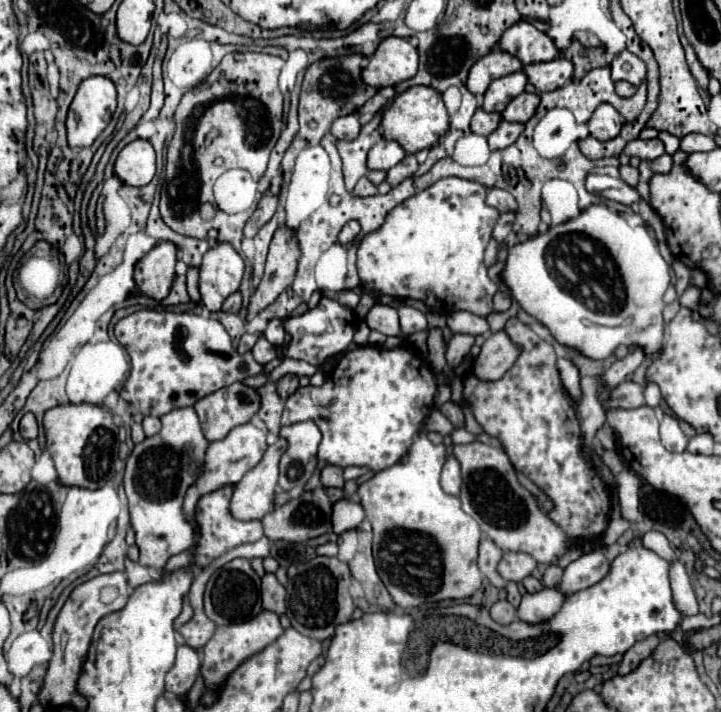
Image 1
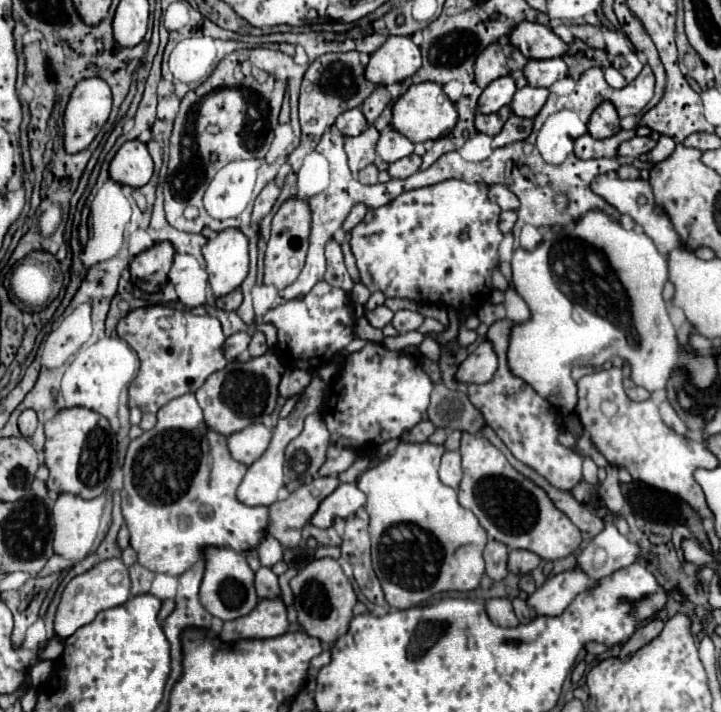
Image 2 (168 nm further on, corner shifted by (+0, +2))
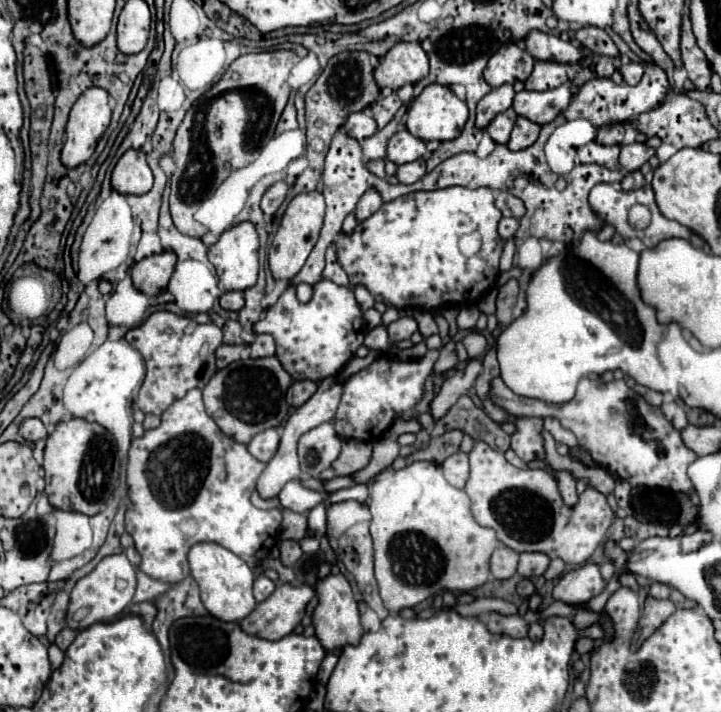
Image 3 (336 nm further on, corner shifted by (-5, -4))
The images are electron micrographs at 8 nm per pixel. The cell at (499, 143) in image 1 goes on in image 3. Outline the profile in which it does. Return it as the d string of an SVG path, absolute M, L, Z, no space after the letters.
M519 116L517 122L515 122L515 128L513 128L513 132L511 132L511 138L509 138L507 148L509 148L509 150L523 150L523 148L529 148L529 146L537 140L539 130L541 130L539 124L531 122L531 120L523 118L523 116Z

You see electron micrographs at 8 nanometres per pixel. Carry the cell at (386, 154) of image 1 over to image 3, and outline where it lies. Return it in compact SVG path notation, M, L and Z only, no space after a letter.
M407 130L397 132L387 144L387 158L397 166L419 160L425 154L425 142L409 134Z

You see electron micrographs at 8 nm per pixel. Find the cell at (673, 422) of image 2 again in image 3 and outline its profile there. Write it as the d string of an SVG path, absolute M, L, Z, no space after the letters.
M671 402L671 404L661 404L661 412L665 414L665 418L677 428L677 430L681 430L681 428L685 428L685 424L687 424L687 418L685 418L685 410L677 404L677 402Z

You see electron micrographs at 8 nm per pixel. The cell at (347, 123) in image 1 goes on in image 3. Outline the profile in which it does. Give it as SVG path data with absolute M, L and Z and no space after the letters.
M355 112L355 114L349 114L343 130L355 140L363 140L377 132L377 122L373 120L373 116L369 116L369 112Z

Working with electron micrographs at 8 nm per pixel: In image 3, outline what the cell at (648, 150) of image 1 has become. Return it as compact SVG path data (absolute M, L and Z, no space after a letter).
M635 142L635 144L629 144L629 146L621 146L619 164L627 172L633 172L633 170L639 170L641 164L645 164L651 156L655 156L655 148Z

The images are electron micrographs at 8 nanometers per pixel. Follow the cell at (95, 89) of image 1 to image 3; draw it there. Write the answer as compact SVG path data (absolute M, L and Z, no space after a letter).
M103 88L85 90L73 104L67 122L67 142L61 150L61 162L75 168L91 158L95 146L111 122L109 94Z

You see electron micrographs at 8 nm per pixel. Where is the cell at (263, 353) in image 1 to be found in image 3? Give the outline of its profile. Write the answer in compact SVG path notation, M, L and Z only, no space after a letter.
M257 334L255 342L249 348L251 348L251 358L263 358L275 354L275 342L269 334Z

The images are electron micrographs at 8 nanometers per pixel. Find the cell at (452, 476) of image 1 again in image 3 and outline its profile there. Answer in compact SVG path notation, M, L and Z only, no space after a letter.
M457 452L453 456L449 456L443 464L443 474L445 474L445 480L455 486L455 488L463 488L467 478L469 478L469 460L467 460L467 454L463 452Z

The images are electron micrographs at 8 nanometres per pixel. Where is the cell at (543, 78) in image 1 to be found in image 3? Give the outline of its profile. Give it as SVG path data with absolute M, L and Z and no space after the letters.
M535 62L533 74L527 78L527 90L551 90L561 84L567 84L567 66L559 62Z

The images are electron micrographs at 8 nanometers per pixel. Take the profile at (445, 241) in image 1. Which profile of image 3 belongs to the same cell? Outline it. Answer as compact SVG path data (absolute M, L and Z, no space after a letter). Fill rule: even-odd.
M451 186L433 192L413 192L401 196L393 202L383 204L373 216L365 222L357 224L351 236L339 234L337 238L337 254L339 264L347 272L351 286L363 284L369 288L377 302L391 304L395 308L419 308L419 310L439 310L445 304L475 304L481 300L483 292L487 292L499 278L499 256L503 252L503 240L499 242L497 224L501 220L501 210L495 206L495 192L491 188L463 188ZM465 232L479 232L483 236L481 252L467 258L461 256L457 248L457 240Z

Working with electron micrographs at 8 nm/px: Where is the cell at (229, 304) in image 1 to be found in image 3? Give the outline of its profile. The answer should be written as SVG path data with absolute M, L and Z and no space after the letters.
M225 292L225 294L221 294L219 302L221 302L223 310L231 310L231 312L239 312L245 306L243 292Z

